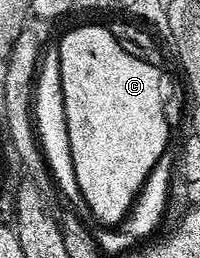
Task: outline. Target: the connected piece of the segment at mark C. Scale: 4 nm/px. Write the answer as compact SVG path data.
M109 26L74 27L56 43L60 53L62 96L66 110L66 128L76 169L76 181L91 216L102 223L121 224L130 213L130 206L144 185L158 158L168 150L170 127L166 124L166 107L162 104L162 71L132 57L116 41Z

